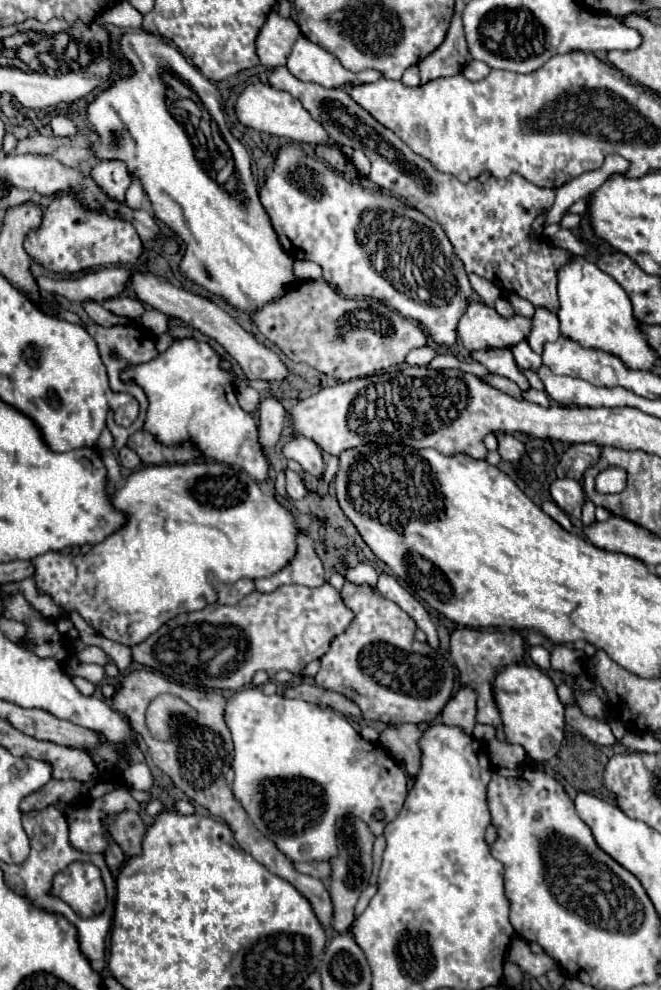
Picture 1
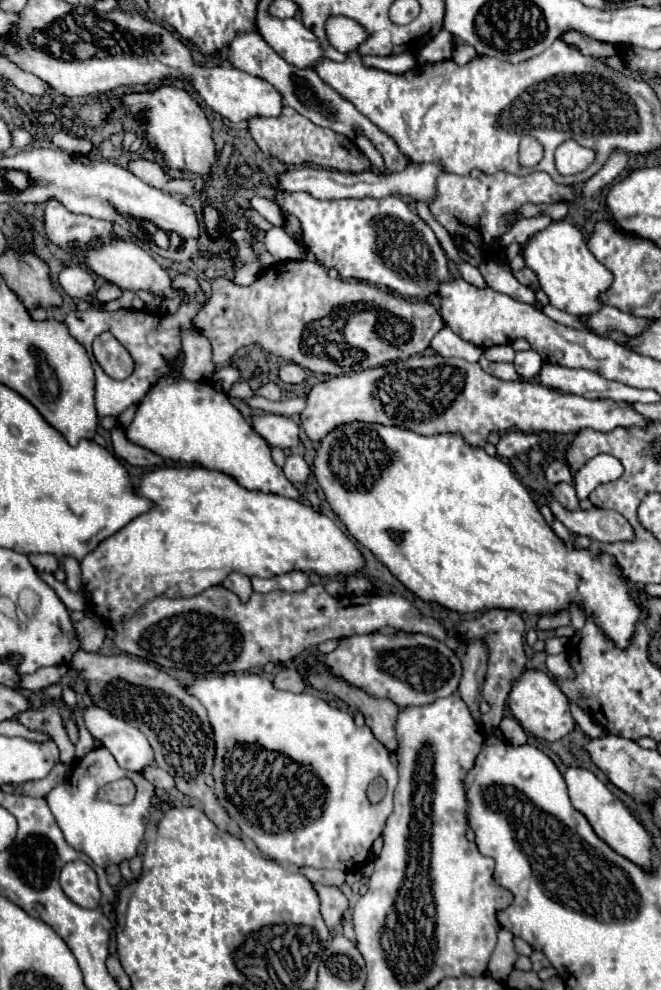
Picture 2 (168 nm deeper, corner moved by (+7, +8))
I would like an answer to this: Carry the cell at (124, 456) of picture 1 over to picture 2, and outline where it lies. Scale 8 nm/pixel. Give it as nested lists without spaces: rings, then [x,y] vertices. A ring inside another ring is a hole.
[[[114,428],[112,432],[112,446],[114,446],[114,454],[122,460],[126,460],[128,464],[132,466],[142,466],[142,468],[152,468],[152,466],[160,466],[162,464],[162,458],[134,442],[130,442],[126,438],[126,432],[124,428]]]

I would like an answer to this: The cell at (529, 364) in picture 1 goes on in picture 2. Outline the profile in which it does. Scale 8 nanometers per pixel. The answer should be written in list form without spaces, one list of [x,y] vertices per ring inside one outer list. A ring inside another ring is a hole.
[[[534,350],[516,352],[514,368],[516,368],[516,372],[520,374],[520,378],[530,380],[530,378],[538,376],[538,372],[540,372],[540,368],[542,368],[542,358],[540,358]]]

